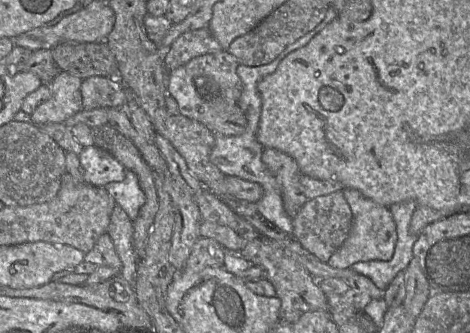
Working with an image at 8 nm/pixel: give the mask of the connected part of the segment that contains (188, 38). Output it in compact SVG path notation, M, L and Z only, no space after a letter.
M204 27L180 35L163 52L162 58L166 71L171 72L195 57L221 50L221 45L211 34L209 27Z

